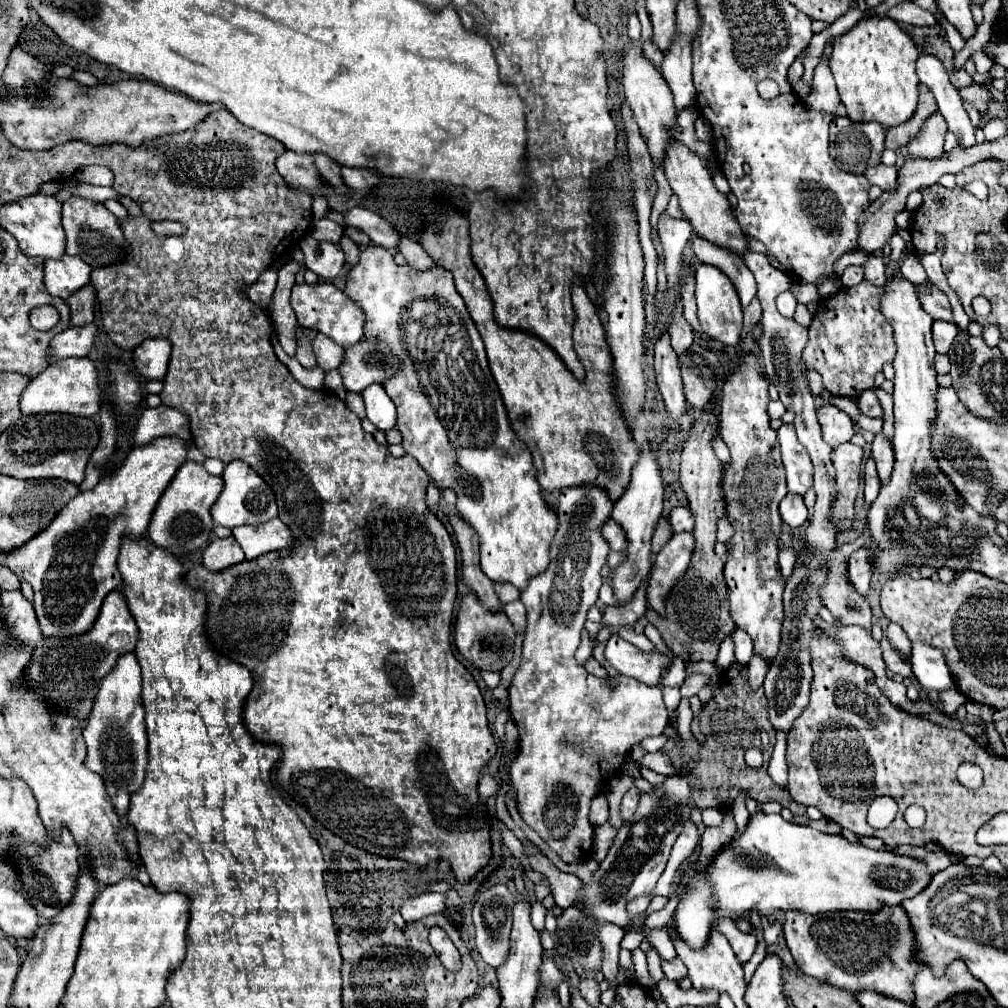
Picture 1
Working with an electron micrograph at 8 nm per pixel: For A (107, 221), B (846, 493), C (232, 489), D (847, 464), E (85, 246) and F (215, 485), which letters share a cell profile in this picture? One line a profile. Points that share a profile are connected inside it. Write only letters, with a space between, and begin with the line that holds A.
A E
B D
C
F

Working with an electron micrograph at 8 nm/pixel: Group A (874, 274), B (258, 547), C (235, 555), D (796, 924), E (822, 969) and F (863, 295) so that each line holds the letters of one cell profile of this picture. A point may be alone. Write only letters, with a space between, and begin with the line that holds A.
A
B
C
D E
F

